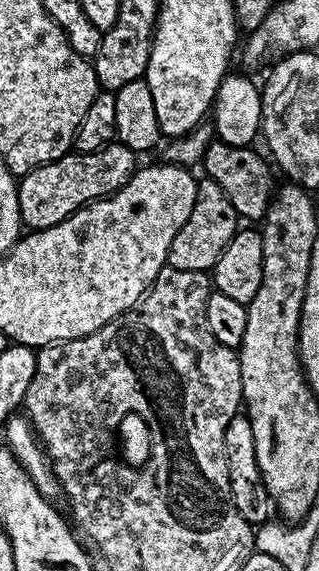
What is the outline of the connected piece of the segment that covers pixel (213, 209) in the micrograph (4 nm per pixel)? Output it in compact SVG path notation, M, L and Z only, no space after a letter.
M201 178L196 189L194 209L190 209L190 217L186 225L182 225L174 241L170 241L167 266L174 269L211 272L218 257L222 257L226 245L234 238L237 230L238 216L224 190L213 179Z

